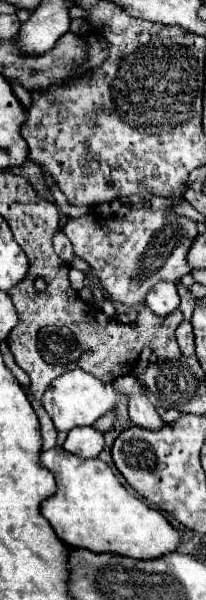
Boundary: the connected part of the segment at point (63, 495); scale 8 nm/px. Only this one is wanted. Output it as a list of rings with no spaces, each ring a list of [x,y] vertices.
[[[61,447],[43,451],[39,463],[55,475],[57,491],[41,503],[41,515],[65,545],[83,547],[95,553],[119,553],[133,559],[155,559],[179,545],[179,533],[155,509],[131,495],[101,459],[83,459]]]

